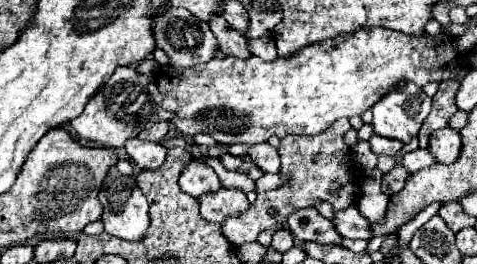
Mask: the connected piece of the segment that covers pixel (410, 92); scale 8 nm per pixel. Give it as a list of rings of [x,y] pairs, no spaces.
[[[409,80],[391,88],[377,104],[373,104],[373,130],[379,136],[409,142],[417,136],[421,124],[429,116],[431,98]]]

